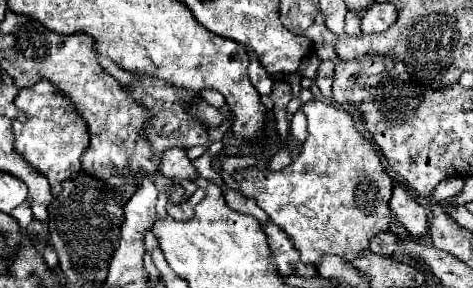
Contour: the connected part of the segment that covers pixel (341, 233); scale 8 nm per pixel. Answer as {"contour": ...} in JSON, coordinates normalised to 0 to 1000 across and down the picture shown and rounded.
{"contour":[[[653,351],[641,372],[653,420],[653,476],[645,483],[632,545],[594,594],[560,594],[543,580],[510,587],[493,608],[505,635],[505,663],[518,684],[543,698],[543,712],[569,747],[569,760],[615,816],[624,865],[636,878],[641,913],[670,920],[683,885],[717,885],[729,906],[751,906],[780,872],[780,844],[801,809],[822,809],[822,684],[831,656],[827,615],[814,601],[797,524],[767,455],[755,448],[751,413],[721,372],[687,351]]]}

